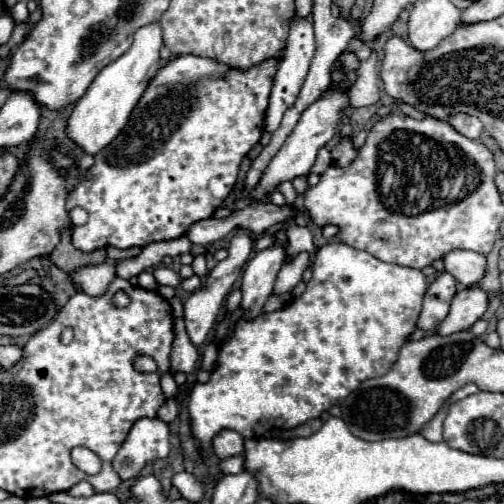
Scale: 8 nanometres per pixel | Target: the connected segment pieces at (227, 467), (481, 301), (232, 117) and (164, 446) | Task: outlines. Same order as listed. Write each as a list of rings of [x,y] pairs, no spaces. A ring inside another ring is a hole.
[[[240,454],[240,456],[232,456],[230,460],[222,460],[220,468],[224,474],[238,474],[244,470],[244,456]]]
[[[478,286],[464,288],[454,296],[454,300],[450,304],[450,312],[444,318],[444,322],[428,334],[448,336],[454,332],[470,330],[472,324],[482,318],[486,308],[488,308],[488,294],[484,290],[480,290]]]
[[[176,56],[148,84],[124,130],[94,156],[94,166],[66,198],[66,210],[80,206],[88,212],[84,226],[72,226],[72,244],[82,252],[116,246],[132,248],[174,240],[186,234],[190,224],[210,218],[232,192],[242,158],[258,144],[264,132],[264,114],[272,90],[278,60],[238,72],[200,56]]]
[[[140,418],[128,432],[114,460],[114,470],[122,480],[130,480],[138,476],[146,462],[166,458],[168,452],[168,424],[160,418]]]

